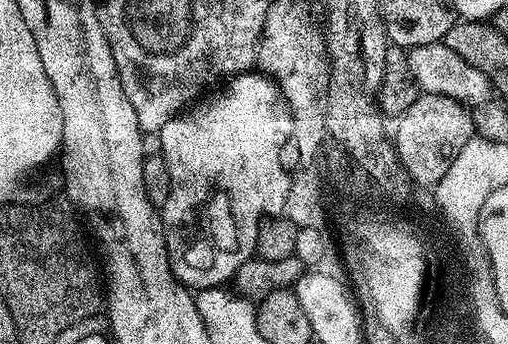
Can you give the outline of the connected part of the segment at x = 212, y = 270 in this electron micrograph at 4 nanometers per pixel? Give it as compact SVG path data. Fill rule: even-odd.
M246 72L228 79L221 88L222 90L218 94L210 93L208 96L202 97L200 101L190 105L188 109L178 114L176 118L167 120L167 124L163 124L163 128L159 132L159 139L161 138L159 150L165 156L167 172L171 176L171 192L167 196L167 204L160 207L159 210L163 232L165 233L167 256L169 257L169 263L171 264L175 277L183 285L196 288L198 291L205 290L209 287L220 287L222 284L225 284L225 281L228 283L237 273L239 266L244 261L254 257L257 248L259 220L269 215L280 215L284 211L281 209L284 208L285 201L291 198L287 173L279 168L278 165L278 153L281 150L279 136L283 136L286 131L286 119L283 117L281 110L280 112L277 111L277 100L279 104L279 98L276 98L278 95L275 93L274 83L259 72Z

